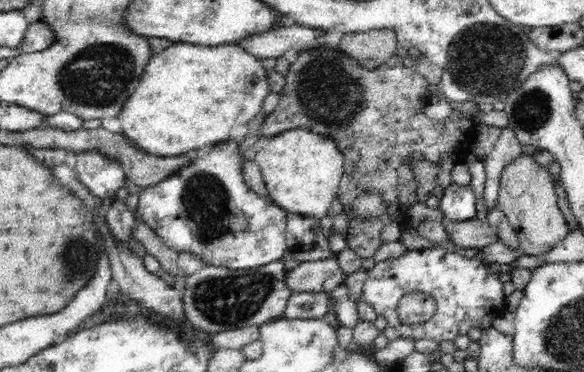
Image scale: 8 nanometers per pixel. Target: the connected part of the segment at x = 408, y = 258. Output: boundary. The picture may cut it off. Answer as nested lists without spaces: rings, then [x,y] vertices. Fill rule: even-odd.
[[[439,247],[407,250],[401,257],[373,265],[368,271],[362,297],[379,316],[388,321],[389,326],[399,331],[401,338],[429,339],[441,343],[454,341],[461,335],[467,336],[473,329],[483,331],[493,328],[489,321],[495,308],[506,307],[507,295],[501,291],[500,286],[504,278],[499,273],[492,274],[477,257],[465,258]],[[419,292],[434,299],[434,314],[421,323],[401,323],[396,314],[401,299]]]

